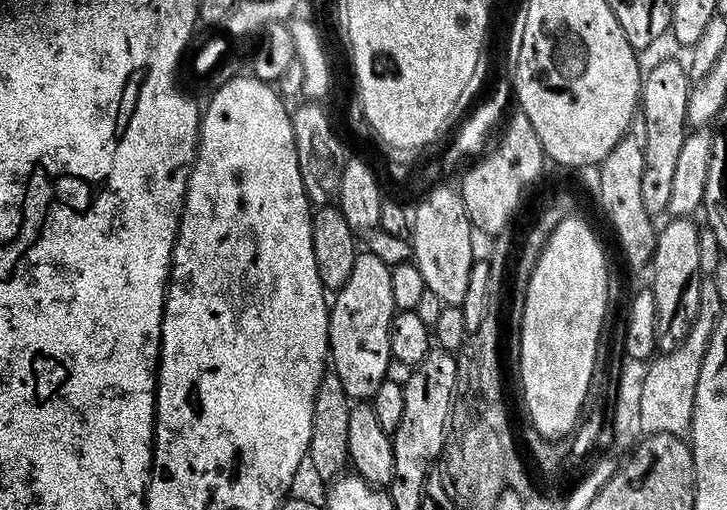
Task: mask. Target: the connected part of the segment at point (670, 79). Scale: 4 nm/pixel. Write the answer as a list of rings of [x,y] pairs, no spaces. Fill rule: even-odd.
[[[664,60],[647,73],[654,82],[663,84],[661,92],[655,98],[644,100],[642,118],[646,120],[646,162],[649,173],[654,177],[670,184],[676,176],[676,168],[690,135],[688,118],[688,102],[690,100],[692,81],[687,65],[678,60]]]

